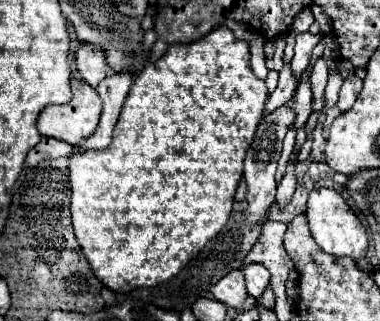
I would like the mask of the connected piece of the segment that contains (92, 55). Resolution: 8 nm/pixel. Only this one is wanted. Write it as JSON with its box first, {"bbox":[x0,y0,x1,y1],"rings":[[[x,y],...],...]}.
{"bbox":[76,44,110,88],"rings":[[[80,44],[80,48],[76,50],[76,70],[94,88],[102,78],[110,74],[104,60],[106,60],[106,54],[100,48],[94,48],[92,44]]]}

